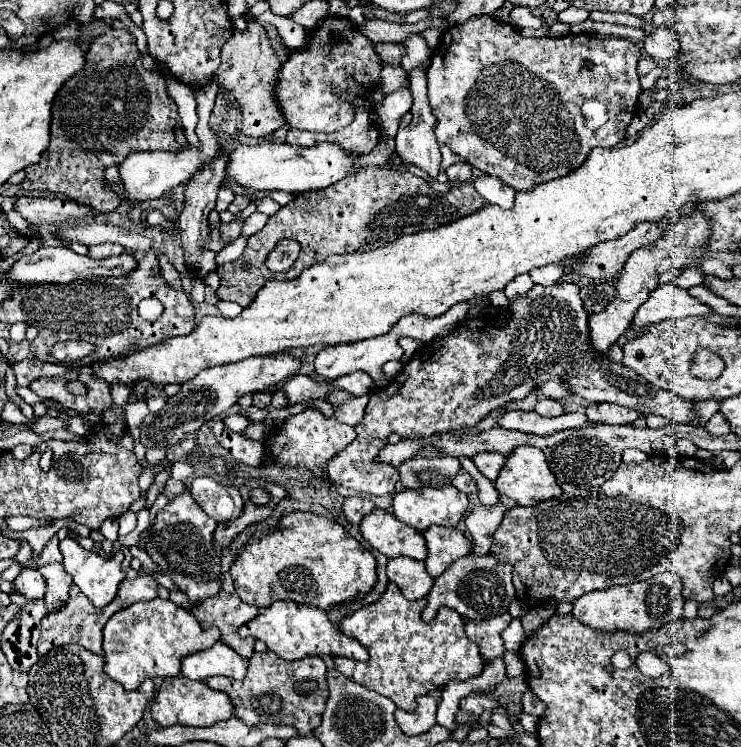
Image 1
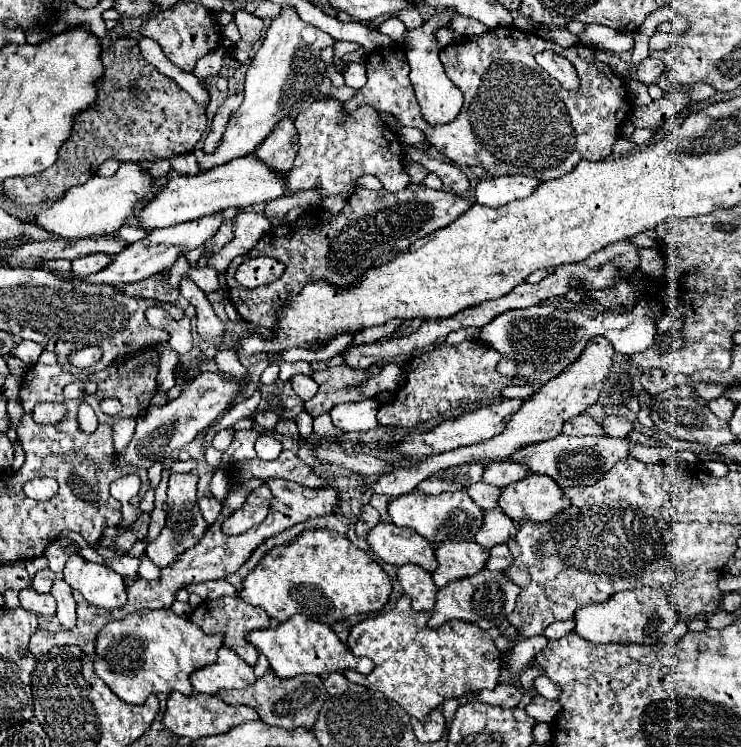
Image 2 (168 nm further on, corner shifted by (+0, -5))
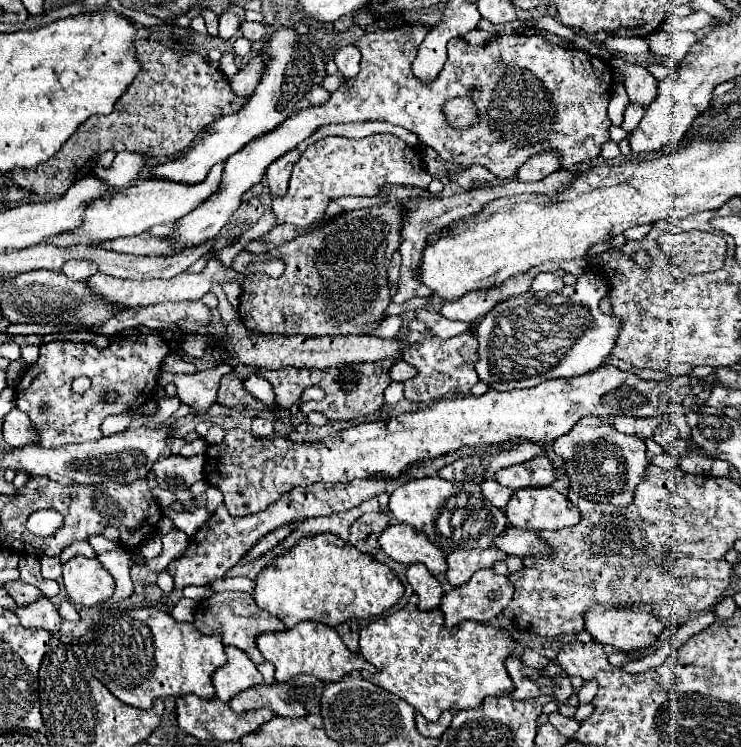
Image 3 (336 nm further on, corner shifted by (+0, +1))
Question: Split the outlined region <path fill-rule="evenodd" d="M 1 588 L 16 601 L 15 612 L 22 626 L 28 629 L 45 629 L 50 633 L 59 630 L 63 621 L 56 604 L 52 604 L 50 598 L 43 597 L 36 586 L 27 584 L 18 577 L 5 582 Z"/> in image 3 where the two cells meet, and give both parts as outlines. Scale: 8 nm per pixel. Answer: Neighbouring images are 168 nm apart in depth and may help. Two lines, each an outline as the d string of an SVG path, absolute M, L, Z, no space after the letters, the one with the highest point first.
M18 577L16 580L5 582L1 588L4 588L10 596L12 596L13 601L16 601L16 605L31 605L31 602L39 601L43 595L36 586L27 584Z
M41 597L31 605L16 605L15 612L20 624L28 629L45 629L55 633L63 622L56 604L52 604L48 597Z

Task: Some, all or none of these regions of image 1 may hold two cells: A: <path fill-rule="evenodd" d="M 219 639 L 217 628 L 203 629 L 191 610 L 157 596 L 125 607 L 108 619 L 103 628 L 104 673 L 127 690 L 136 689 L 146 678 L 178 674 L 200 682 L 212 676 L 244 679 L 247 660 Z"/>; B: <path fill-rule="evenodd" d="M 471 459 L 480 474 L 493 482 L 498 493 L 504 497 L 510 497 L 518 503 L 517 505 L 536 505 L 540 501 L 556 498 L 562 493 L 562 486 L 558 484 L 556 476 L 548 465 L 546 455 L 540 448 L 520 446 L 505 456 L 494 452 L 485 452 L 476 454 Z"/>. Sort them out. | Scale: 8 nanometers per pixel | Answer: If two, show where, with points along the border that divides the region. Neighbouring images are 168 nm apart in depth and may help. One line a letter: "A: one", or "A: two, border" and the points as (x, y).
A: two, border (219, 640), (208, 648), (184, 656), (180, 660), (181, 673)
B: two, border (505, 455), (504, 462), (493, 482)

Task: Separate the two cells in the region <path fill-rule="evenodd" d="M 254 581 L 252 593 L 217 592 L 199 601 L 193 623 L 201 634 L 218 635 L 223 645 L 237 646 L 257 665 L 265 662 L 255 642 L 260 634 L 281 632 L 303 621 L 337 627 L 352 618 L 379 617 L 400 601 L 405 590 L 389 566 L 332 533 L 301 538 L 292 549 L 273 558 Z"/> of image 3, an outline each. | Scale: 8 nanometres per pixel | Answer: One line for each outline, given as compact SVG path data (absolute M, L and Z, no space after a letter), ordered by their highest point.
M332 533L301 538L292 549L273 558L254 581L253 602L276 615L285 629L303 621L337 627L352 618L379 617L400 601L405 590L389 566Z
M225 591L212 593L210 598L201 600L193 611L194 626L201 634L221 636L223 645L237 646L243 650L254 664L260 665L265 662L264 656L257 648L256 637L267 632L281 632L285 630L282 621L276 615L260 610L253 602L251 593L241 591Z

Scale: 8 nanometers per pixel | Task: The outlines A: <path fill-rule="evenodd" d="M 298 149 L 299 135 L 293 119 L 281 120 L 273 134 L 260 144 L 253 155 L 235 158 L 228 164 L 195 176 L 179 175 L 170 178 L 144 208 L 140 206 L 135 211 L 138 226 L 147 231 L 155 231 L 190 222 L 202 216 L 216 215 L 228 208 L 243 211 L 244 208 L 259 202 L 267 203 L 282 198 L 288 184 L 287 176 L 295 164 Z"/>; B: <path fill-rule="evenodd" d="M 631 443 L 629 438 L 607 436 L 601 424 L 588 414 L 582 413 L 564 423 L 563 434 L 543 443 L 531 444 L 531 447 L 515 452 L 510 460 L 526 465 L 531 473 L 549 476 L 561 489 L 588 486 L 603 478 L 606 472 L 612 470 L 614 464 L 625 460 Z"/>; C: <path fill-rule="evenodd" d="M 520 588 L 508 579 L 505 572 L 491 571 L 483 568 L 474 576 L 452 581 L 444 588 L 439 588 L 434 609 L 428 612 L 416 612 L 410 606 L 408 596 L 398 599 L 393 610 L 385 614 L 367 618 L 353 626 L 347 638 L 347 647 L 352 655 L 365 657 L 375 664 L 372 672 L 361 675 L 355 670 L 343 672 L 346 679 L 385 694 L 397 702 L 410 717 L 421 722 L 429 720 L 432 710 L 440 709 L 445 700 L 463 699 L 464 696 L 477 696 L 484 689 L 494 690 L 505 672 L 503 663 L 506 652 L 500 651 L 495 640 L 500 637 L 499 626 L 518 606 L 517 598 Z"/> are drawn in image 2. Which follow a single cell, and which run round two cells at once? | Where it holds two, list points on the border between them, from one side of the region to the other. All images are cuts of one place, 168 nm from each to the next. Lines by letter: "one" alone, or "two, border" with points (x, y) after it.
A: two, border (254, 154), (261, 163), (276, 174), (286, 177)
B: two, border (563, 434), (585, 435), (606, 436)
C: two, border (431, 611), (427, 624), (434, 628), (451, 619), (471, 621), (482, 629), (498, 627)

